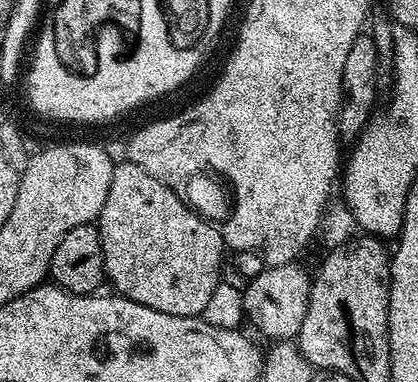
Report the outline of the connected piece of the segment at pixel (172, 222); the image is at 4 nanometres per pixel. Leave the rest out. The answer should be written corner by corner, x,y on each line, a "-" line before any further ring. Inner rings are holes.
118,163
112,168
112,180
110,181
110,193
106,193
106,205
100,211
98,220
98,230
100,240
102,241
102,253
104,254
104,274
109,284
113,283
115,294
122,295
124,298
134,301
138,305
146,305
150,309
158,309
162,313
170,313
171,315
195,315
200,317
209,304
210,297
214,294
214,289
220,284
220,269
226,262
226,248
224,245
224,236
219,226
213,225
209,220
201,218
195,210
192,209
177,195
176,191
164,185
154,177
150,177
150,173
146,173
146,169
142,169
133,163

